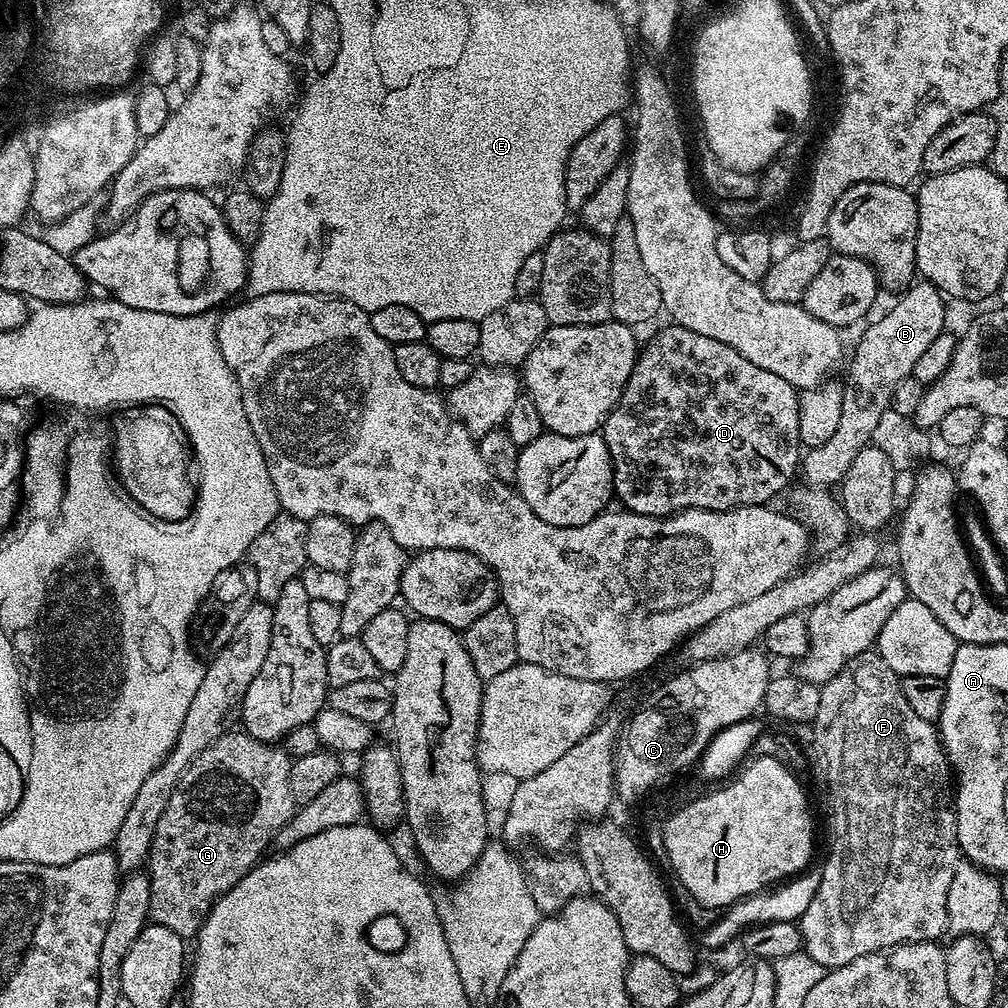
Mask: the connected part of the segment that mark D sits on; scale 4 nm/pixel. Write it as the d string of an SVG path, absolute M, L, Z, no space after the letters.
M679 326L671 327L662 329L645 348L643 345L639 349L636 365L622 390L620 400L602 425L602 435L612 459L612 491L615 499L620 499L627 511L643 516L671 516L673 512L687 508L725 512L731 508L744 508L747 504L767 505L784 487L787 489L793 483L792 475L795 472L797 475L802 464L802 445L798 434L800 392L793 384L786 382L786 378L778 378L778 374L770 374L770 370L762 370L762 366L754 366L754 362L742 358L738 350L722 342L714 342L714 338L706 338L706 334L694 334L694 330Z

